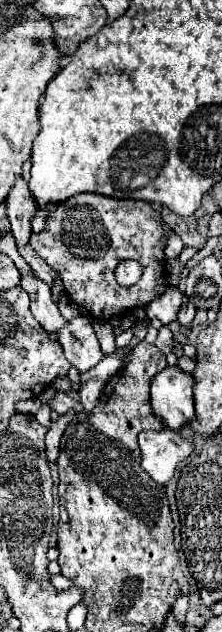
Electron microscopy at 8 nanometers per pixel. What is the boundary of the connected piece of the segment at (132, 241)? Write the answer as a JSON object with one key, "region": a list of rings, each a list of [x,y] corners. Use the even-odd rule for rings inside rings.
{"region":[[[95,193],[75,195],[49,213],[45,231],[31,235],[31,247],[61,275],[71,301],[101,321],[149,305],[167,291],[163,253],[167,233],[161,223],[161,213],[143,201],[111,199]],[[125,259],[135,259],[143,267],[141,279],[131,287],[121,287],[115,281],[115,267]]]}

